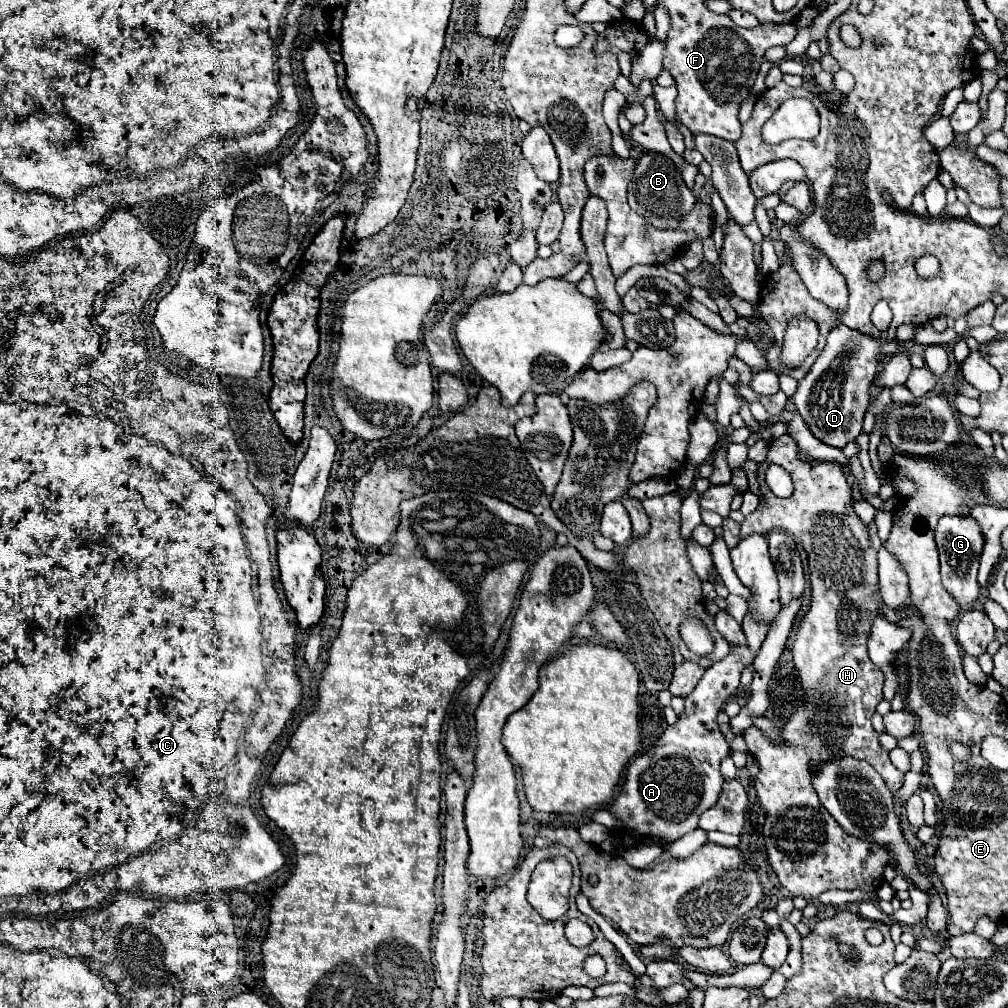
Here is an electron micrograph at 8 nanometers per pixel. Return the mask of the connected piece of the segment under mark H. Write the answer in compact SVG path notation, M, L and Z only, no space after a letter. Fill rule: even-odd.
M789 434L769 444L765 462L757 468L761 502L757 510L743 520L741 538L749 534L769 534L771 530L783 530L795 536L807 552L811 580L811 606L799 624L791 648L799 680L805 688L805 702L783 726L787 746L771 746L763 732L753 726L743 732L747 750L759 762L755 790L767 814L763 836L769 864L783 888L808 901L831 888L875 892L883 882L881 876L889 862L889 852L879 844L843 832L835 818L819 804L811 786L811 772L819 760L855 756L875 766L891 792L897 792L905 778L905 774L891 764L887 750L879 746L877 732L871 726L875 706L883 700L885 680L883 672L867 656L867 636L873 616L879 610L875 602L877 552L871 548L867 528L851 506L853 490L847 484L841 464L803 462L799 458L799 446ZM769 464L779 464L791 474L795 486L791 498L781 500L767 488L765 470Z

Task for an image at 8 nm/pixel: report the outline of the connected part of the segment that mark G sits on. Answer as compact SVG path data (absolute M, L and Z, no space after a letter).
M943 516L937 524L935 540L939 546L943 586L959 602L961 610L967 610L979 598L977 568L979 568L979 556L981 556L981 548L983 548L983 534L981 534L977 522L973 520L973 516Z

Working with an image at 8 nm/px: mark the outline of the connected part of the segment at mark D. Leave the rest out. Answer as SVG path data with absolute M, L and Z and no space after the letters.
M843 324L829 332L825 350L811 366L809 374L799 382L799 388L793 396L793 402L805 424L819 440L833 440L835 448L843 448L861 434L863 416L869 406L869 388L879 370L879 362L881 342L877 338L859 330L851 330Z

